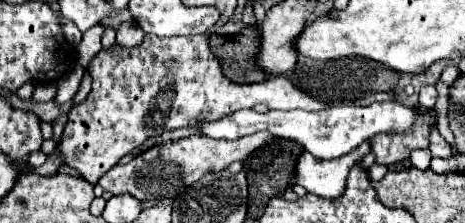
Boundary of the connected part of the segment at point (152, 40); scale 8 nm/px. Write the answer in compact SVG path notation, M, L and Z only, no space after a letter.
M209 33L195 35L195 37L169 37L169 39L145 35L143 43L133 49L123 49L119 45L115 49L101 49L89 61L89 75L93 71L93 87L87 99L69 111L67 125L55 147L55 153L59 153L63 163L67 163L71 169L77 169L87 183L95 185L99 177L107 173L113 165L117 165L117 161L123 155L131 153L143 141L147 141L153 135L161 135L163 131L201 125L203 121L219 121L225 115L231 115L233 111L251 109L259 103L265 103L271 109L319 111L321 107L327 107L325 103L303 93L285 77L269 77L267 81L245 83L245 85L229 81L221 73L221 65L215 59L215 55L209 51L207 37Z

